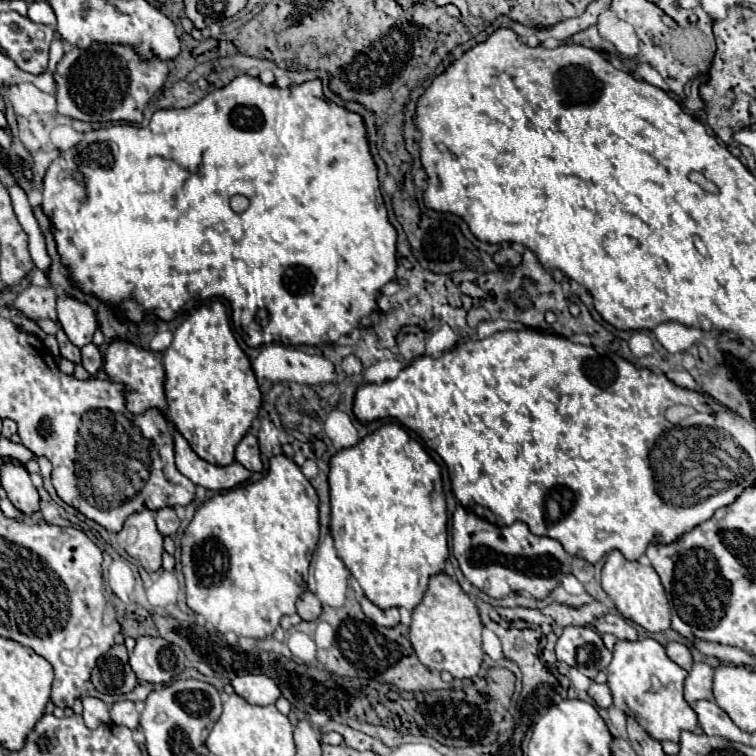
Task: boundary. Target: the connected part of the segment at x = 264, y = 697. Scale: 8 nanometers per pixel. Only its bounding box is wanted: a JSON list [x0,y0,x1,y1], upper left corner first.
[232,674,280,706]

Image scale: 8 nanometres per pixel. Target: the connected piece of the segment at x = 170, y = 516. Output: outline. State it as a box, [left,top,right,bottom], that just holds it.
[156,508,180,538]

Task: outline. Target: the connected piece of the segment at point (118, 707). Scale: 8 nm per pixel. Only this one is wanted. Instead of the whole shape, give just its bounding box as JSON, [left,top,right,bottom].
[110,700,140,730]

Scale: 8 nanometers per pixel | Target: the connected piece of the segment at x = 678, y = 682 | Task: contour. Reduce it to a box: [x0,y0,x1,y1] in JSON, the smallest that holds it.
[608,638,696,742]

